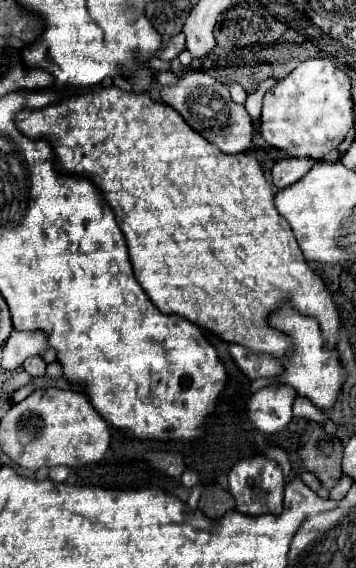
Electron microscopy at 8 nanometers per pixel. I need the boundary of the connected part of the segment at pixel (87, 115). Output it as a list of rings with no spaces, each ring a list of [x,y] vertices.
[[[106,87],[106,89],[92,89],[86,91],[82,95],[70,95],[64,97],[60,101],[56,101],[56,105],[46,105],[44,109],[26,109],[22,113],[18,113],[16,117],[18,129],[22,135],[26,135],[28,139],[46,139],[52,149],[54,149],[54,157],[56,157],[56,171],[62,175],[80,175],[80,177],[88,177],[90,181],[94,181],[94,185],[104,193],[104,199],[108,201],[108,205],[114,209],[114,217],[126,237],[126,245],[128,245],[128,253],[130,253],[130,263],[136,275],[136,281],[142,285],[142,289],[146,291],[146,295],[152,299],[152,303],[168,315],[178,315],[184,317],[188,321],[192,321],[194,325],[212,331],[214,335],[222,337],[228,343],[238,343],[244,345],[252,351],[258,353],[268,353],[276,359],[284,357],[288,353],[288,337],[284,333],[280,333],[278,329],[272,329],[268,325],[268,315],[280,307],[280,303],[284,303],[284,299],[290,299],[290,303],[304,315],[316,317],[320,323],[320,329],[324,333],[324,337],[328,337],[328,343],[338,343],[338,327],[340,327],[340,317],[336,311],[336,305],[332,301],[332,295],[328,293],[326,285],[322,283],[322,279],[308,267],[308,263],[304,261],[300,247],[290,231],[288,221],[284,221],[284,217],[276,211],[274,207],[274,193],[268,185],[268,181],[264,179],[262,167],[260,163],[248,155],[248,153],[238,153],[238,155],[226,155],[220,149],[216,149],[216,145],[212,145],[210,141],[206,141],[200,133],[196,133],[172,107],[162,105],[160,101],[154,101],[148,93],[138,95],[138,93],[128,93],[122,91],[118,87]]]

